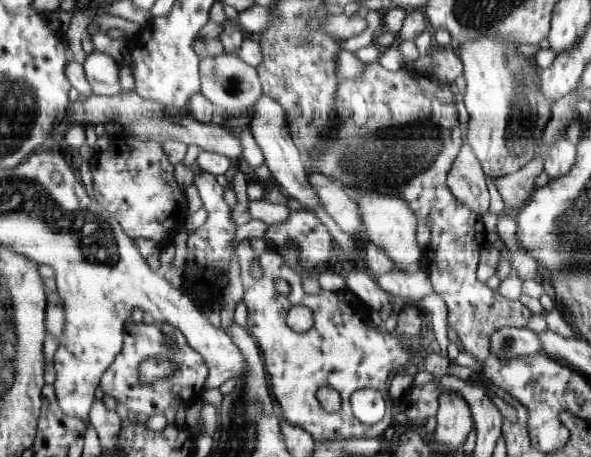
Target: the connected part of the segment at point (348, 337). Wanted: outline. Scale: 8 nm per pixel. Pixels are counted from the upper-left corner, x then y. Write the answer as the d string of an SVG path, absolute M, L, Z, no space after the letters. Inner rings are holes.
M242 239L238 243L238 261L240 262L241 266L241 278L242 278L242 284L244 285L244 298L242 299L243 303L246 304L246 307L248 307L248 326L247 330L249 333L255 338L257 341L257 344L259 345L259 348L262 349L262 353L264 354L264 363L265 363L265 370L270 374L270 389L272 390L272 393L274 394L274 398L276 398L276 401L280 403L280 407L283 411L283 417L286 418L292 425L297 425L298 427L301 427L304 431L307 431L313 439L316 440L326 440L326 439L350 439L350 437L380 437L382 435L382 431L388 427L388 425L392 425L392 421L390 423L386 423L386 425L364 425L364 423L360 423L358 419L355 418L355 415L353 414L351 403L350 403L350 397L352 397L352 393L354 391L358 391L360 389L365 388L372 388L379 393L384 393L384 397L389 394L388 392L388 379L390 379L390 375L392 373L396 373L396 369L405 369L406 365L408 365L409 359L414 355L415 351L418 351L422 345L421 342L421 330L422 330L422 321L420 318L420 311L419 306L417 307L408 307L408 311L404 311L404 317L398 321L398 329L394 329L393 333L389 333L386 330L382 331L376 331L376 327L374 323L376 323L376 315L373 312L372 309L369 308L369 305L365 303L365 301L360 300L350 289L342 289L342 291L320 291L318 295L308 295L308 293L304 293L304 289L302 289L302 281L300 281L300 275L292 269L292 267L286 267L286 263L284 263L284 259L282 259L282 256L278 255L278 253L262 253L258 259L258 265L260 265L260 268L262 267L262 277L260 279L254 279L250 273L248 273L248 263L250 263L250 239ZM277 279L285 280L286 283L290 287L290 292L288 295L280 295L275 289L274 289L274 282ZM302 305L305 307L308 307L312 311L312 316L314 317L314 323L313 328L308 329L308 331L304 331L304 333L296 333L296 331L292 331L288 325L286 325L286 316L288 316L289 310L292 307ZM320 387L330 387L331 389L336 389L338 393L340 393L340 396L342 397L342 409L340 411L333 411L329 412L326 411L321 405L320 402L318 402L318 399L316 399L316 393L318 392L318 389Z

